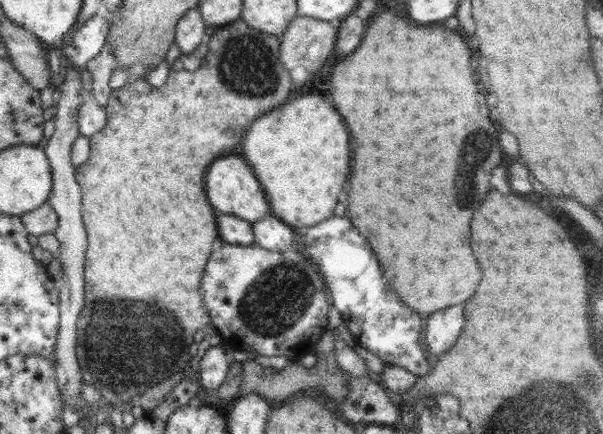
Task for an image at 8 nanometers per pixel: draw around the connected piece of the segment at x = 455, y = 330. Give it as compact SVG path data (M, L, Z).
M457 304L432 312L425 317L423 330L428 346L427 355L434 354L439 358L453 346L453 342L461 334L461 328L465 326L463 314L465 314L465 304Z

